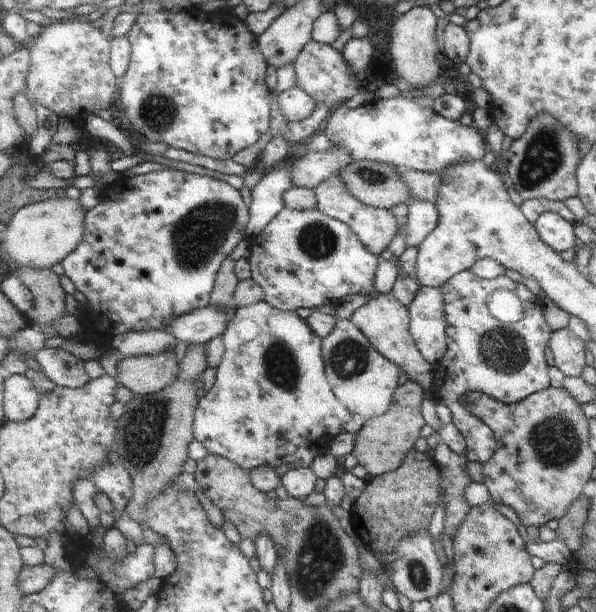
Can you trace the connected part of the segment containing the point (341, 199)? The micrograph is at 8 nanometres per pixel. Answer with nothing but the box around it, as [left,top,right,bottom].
[315,173,398,255]

